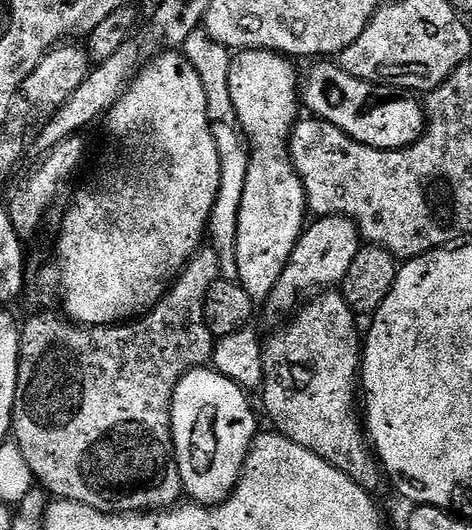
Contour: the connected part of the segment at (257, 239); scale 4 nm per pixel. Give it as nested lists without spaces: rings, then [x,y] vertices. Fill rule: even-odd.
[[[240,50],[231,57],[229,66],[230,98],[236,111],[236,120],[243,135],[252,139],[250,142],[250,163],[245,180],[245,192],[242,196],[238,220],[234,223],[237,230],[235,279],[244,288],[253,302],[267,301],[268,295],[274,290],[278,278],[282,278],[282,270],[288,265],[290,254],[298,242],[300,233],[306,227],[304,212],[306,213],[306,197],[300,176],[292,165],[292,158],[288,155],[287,139],[296,127],[298,113],[302,104],[298,99],[298,80],[296,84],[296,68],[289,57],[278,52],[263,50]]]

